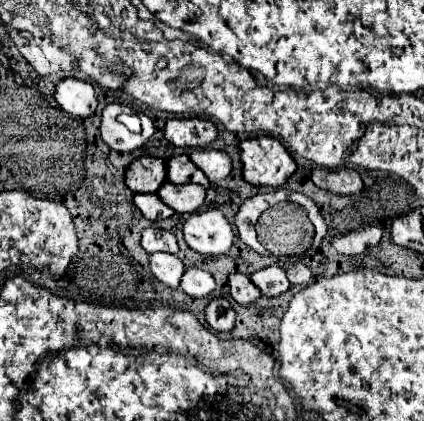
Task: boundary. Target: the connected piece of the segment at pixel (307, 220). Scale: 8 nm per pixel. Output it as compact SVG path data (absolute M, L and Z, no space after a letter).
M286 190L286 198L288 200L278 202L272 208L268 208L256 222L256 232L258 232L260 244L270 254L276 254L276 256L294 256L294 254L306 252L314 242L316 228L326 228L318 206L310 198L306 198L300 192L290 192L288 194L288 190Z

